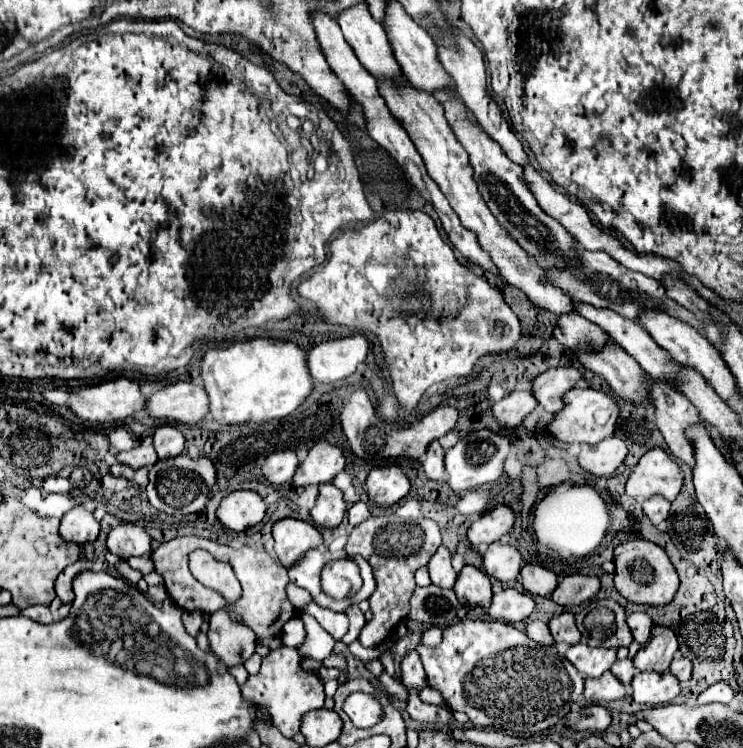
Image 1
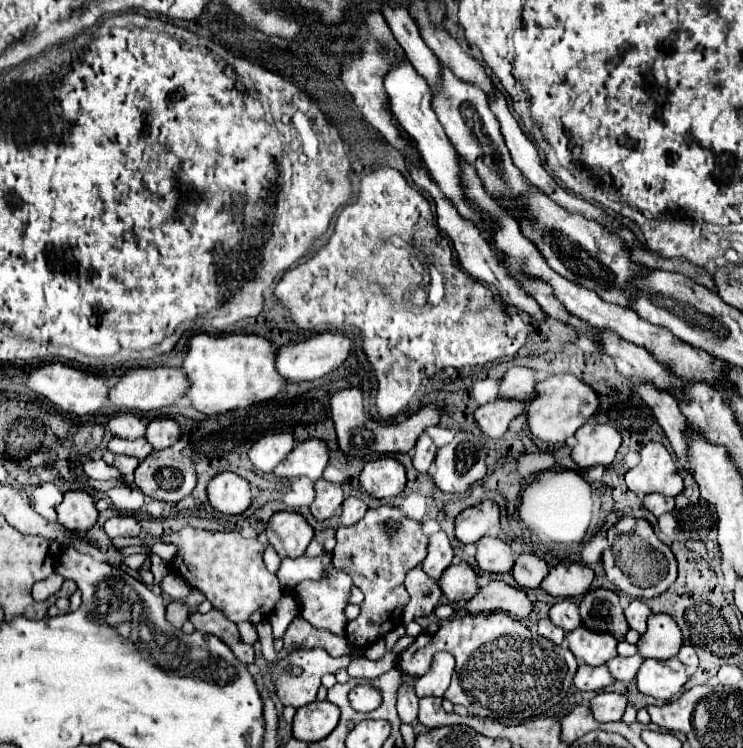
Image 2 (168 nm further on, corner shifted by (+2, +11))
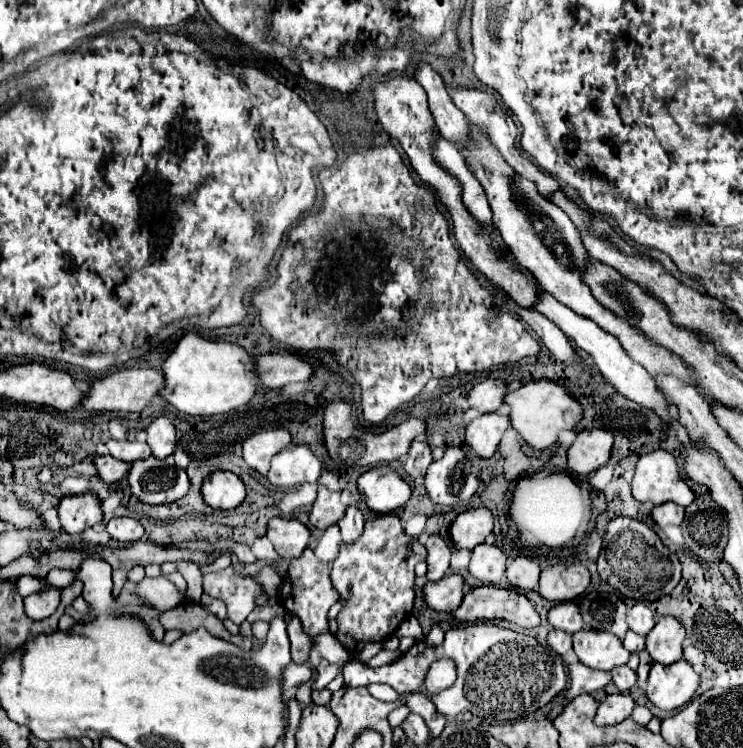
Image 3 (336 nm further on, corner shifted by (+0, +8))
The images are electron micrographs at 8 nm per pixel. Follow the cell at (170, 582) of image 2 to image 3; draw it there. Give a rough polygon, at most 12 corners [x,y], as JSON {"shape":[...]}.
{"shape":[[144,577],[136,595],[166,611],[184,603],[166,577]]}

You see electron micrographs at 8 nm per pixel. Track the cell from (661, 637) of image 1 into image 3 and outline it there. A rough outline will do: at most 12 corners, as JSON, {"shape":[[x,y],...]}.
{"shape":[[662,617],[646,635],[656,663],[682,659],[684,627]]}

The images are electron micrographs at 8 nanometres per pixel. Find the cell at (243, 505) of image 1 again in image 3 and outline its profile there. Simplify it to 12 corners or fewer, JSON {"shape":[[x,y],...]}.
{"shape":[[214,471],[202,497],[212,509],[232,511],[246,489],[238,475]]}

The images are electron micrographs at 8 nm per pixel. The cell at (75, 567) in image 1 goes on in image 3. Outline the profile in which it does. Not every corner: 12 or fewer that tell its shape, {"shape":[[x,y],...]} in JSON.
{"shape":[[46,587],[24,599],[30,619],[50,617],[60,603],[60,589]]}

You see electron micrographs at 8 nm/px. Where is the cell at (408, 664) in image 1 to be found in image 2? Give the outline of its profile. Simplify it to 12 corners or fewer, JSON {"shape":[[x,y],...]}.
{"shape":[[404,678],[398,694],[402,722],[418,718],[418,698],[412,690],[416,678]]}

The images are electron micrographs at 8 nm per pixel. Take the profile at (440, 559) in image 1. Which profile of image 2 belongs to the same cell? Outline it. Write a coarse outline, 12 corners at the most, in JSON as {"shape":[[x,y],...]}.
{"shape":[[440,530],[430,536],[422,568],[438,580],[452,564],[452,546]]}

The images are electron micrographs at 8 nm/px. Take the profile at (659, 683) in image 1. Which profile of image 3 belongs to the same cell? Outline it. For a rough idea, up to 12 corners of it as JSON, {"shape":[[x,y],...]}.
{"shape":[[684,659],[654,663],[646,695],[658,709],[692,701],[698,675]]}

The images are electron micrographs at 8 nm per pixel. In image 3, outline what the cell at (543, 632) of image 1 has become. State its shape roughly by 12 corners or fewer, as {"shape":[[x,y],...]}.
{"shape":[[552,629],[548,645],[560,655],[568,655],[572,639],[568,633]]}

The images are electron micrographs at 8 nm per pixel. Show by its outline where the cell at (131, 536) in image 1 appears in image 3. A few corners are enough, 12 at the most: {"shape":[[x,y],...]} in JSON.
{"shape":[[114,517],[106,531],[122,543],[138,541],[144,527],[130,517]]}

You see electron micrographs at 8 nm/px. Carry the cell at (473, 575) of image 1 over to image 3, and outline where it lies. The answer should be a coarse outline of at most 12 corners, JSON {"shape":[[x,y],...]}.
{"shape":[[454,573],[424,587],[428,607],[452,613],[464,599]]}

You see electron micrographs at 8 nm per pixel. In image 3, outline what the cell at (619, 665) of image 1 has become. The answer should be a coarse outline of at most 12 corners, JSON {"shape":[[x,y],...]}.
{"shape":[[628,665],[612,669],[620,691],[634,687],[638,675]]}

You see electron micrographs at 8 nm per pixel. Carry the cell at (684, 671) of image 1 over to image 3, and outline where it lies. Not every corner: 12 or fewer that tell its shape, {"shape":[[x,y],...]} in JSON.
{"shape":[[686,647],[684,659],[694,665],[696,671],[702,669],[702,651]]}

